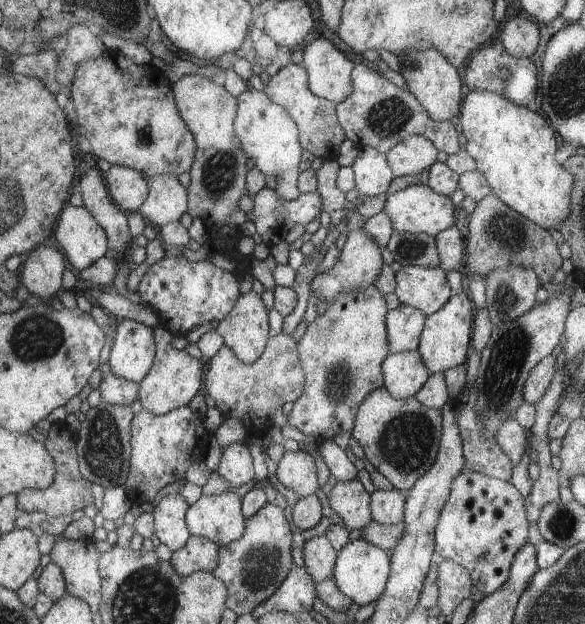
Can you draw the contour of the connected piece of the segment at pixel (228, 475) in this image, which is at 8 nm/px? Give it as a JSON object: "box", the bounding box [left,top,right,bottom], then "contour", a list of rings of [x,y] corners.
{"box":[217,443,254,486],"contour":[[[232,443],[223,448],[217,472],[232,486],[242,486],[254,480],[254,461],[246,445]]]}

